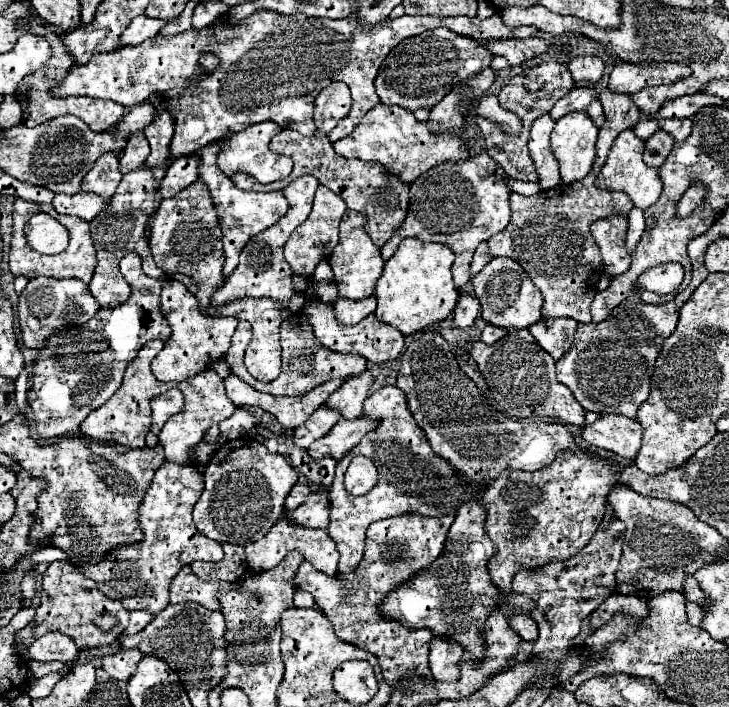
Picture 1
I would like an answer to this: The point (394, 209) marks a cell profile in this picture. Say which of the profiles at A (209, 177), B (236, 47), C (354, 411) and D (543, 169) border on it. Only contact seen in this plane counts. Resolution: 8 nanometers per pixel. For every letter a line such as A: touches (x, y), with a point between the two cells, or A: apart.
A: touches (252, 190)
B: touches (299, 132)
C: apart
D: apart

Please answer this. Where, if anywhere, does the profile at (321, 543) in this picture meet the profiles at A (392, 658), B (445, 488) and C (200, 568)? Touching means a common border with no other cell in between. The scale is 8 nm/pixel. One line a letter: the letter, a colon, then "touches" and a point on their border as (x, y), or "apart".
A: touches (319, 569)
B: touches (335, 547)
C: touches (245, 556)

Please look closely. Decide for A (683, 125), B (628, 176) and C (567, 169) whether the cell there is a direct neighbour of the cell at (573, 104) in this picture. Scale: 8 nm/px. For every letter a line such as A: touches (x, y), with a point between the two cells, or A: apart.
A: apart
B: apart
C: touches (569, 112)

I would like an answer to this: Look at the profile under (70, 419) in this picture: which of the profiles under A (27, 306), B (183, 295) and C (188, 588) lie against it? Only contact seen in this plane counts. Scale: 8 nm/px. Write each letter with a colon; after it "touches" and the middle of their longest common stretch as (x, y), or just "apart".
A: touches (66, 327)
B: touches (161, 311)
C: apart

